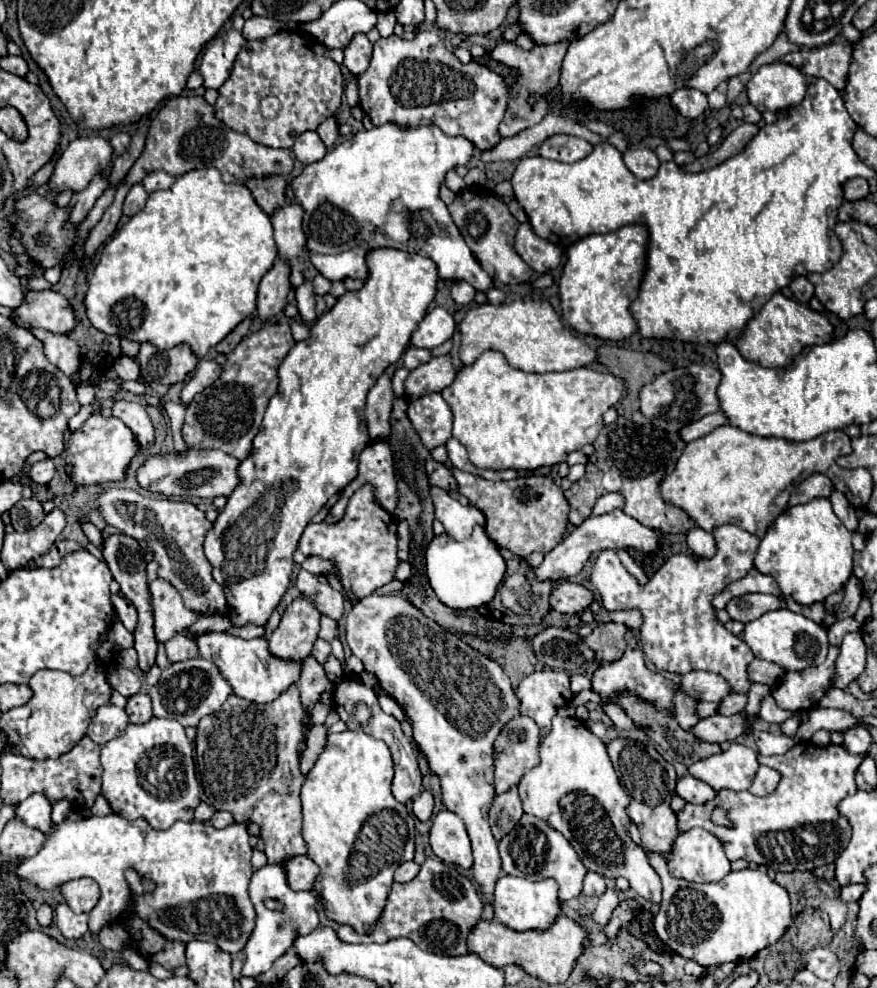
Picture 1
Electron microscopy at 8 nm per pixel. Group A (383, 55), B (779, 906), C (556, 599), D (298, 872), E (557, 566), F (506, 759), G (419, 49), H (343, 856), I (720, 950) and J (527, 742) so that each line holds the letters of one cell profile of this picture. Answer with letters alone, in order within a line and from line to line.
A G
B I
C
D
E
F J
H

